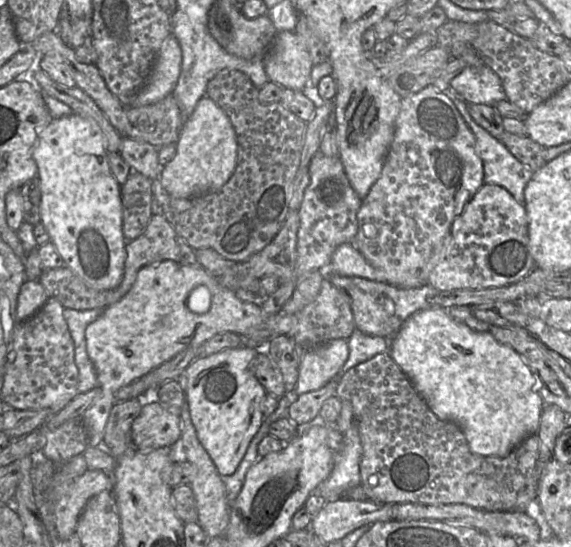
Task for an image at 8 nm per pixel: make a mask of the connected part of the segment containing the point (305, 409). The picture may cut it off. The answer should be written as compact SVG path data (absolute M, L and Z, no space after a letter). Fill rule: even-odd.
M330 381L317 391L302 394L289 409L288 419L297 425L304 425L319 416L324 402L336 395L339 382Z

